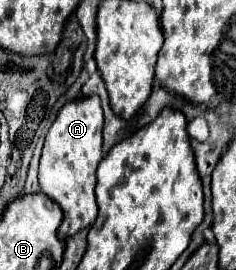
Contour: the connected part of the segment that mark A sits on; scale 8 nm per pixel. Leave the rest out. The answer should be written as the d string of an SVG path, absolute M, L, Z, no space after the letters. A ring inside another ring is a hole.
M88 96L84 100L72 100L64 104L46 134L46 142L40 156L40 190L60 204L64 210L64 220L58 228L60 238L68 238L74 232L88 228L96 220L96 168L102 160L102 106L98 96Z

